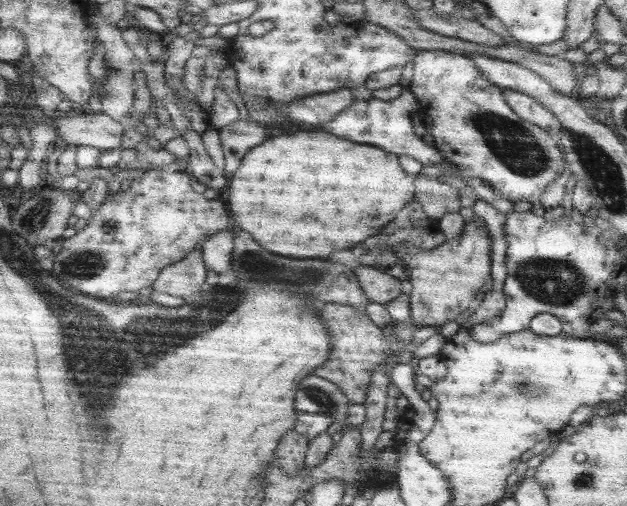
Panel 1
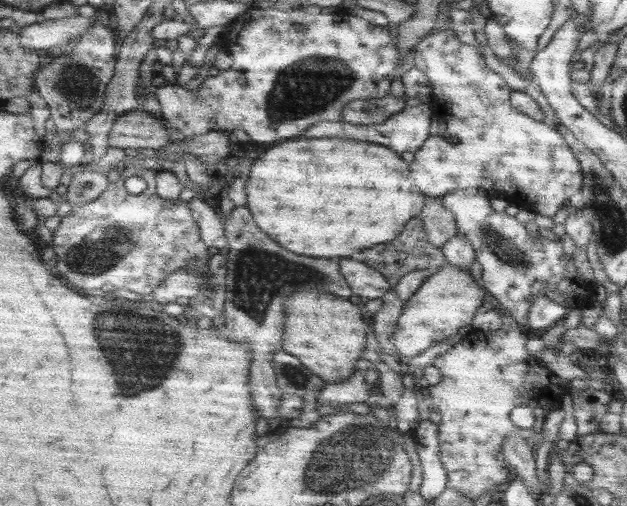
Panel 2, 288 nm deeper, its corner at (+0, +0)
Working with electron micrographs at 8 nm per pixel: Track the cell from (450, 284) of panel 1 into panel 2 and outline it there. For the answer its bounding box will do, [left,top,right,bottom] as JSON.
[393,264,487,364]

